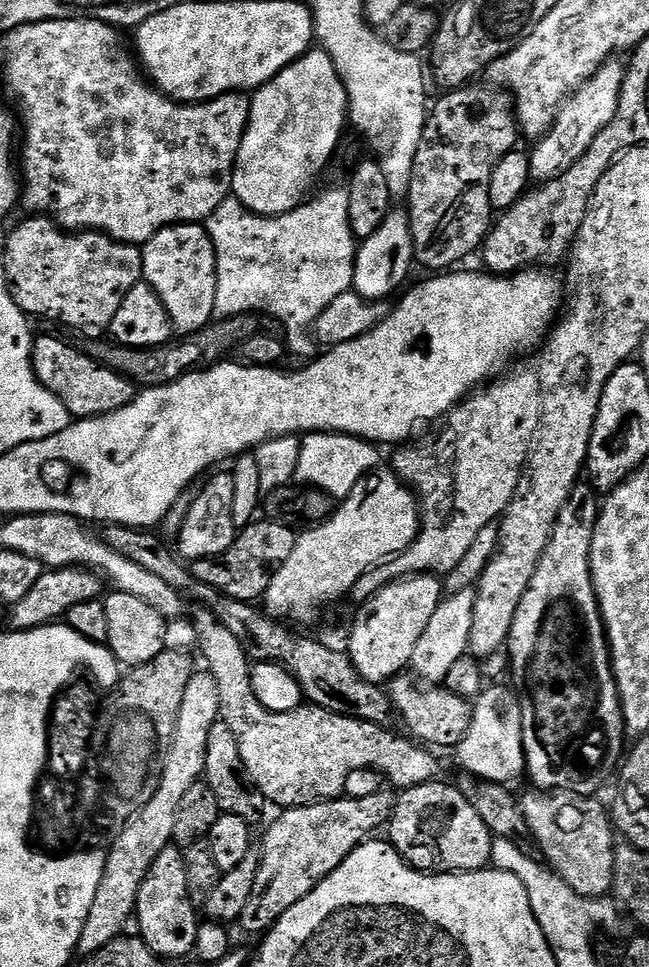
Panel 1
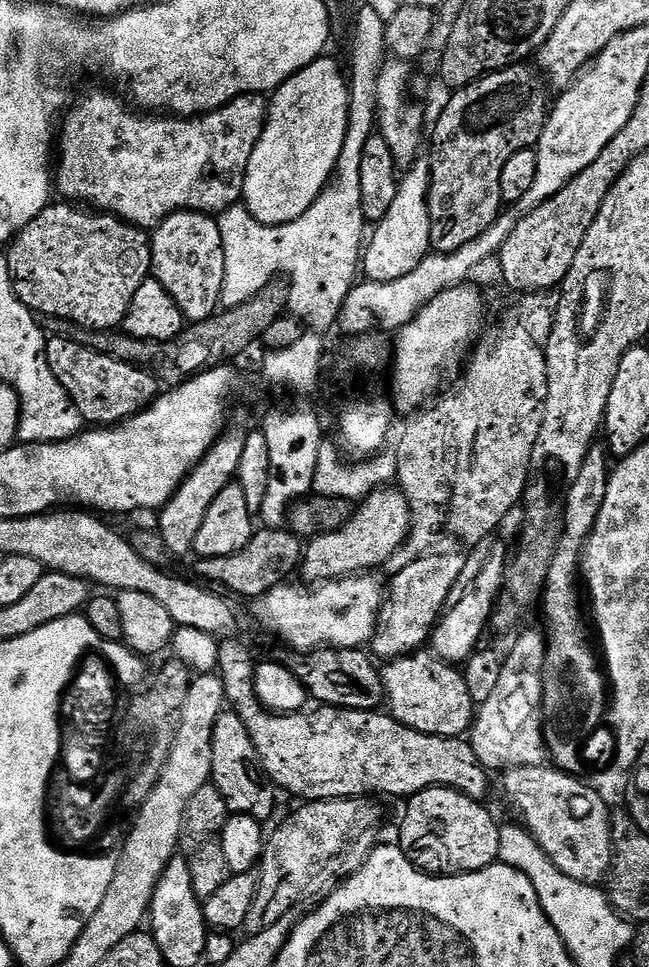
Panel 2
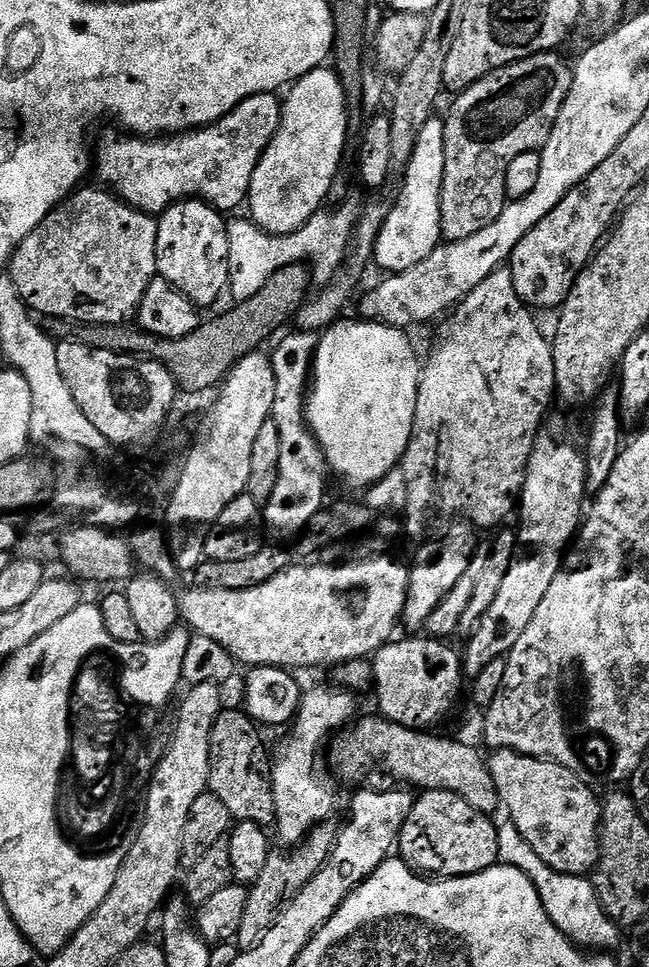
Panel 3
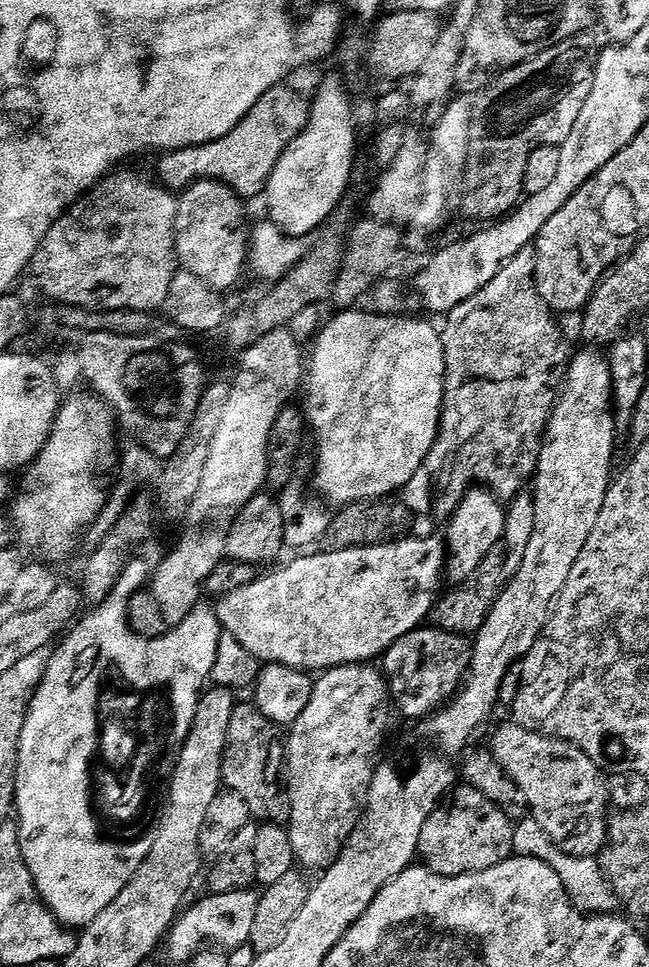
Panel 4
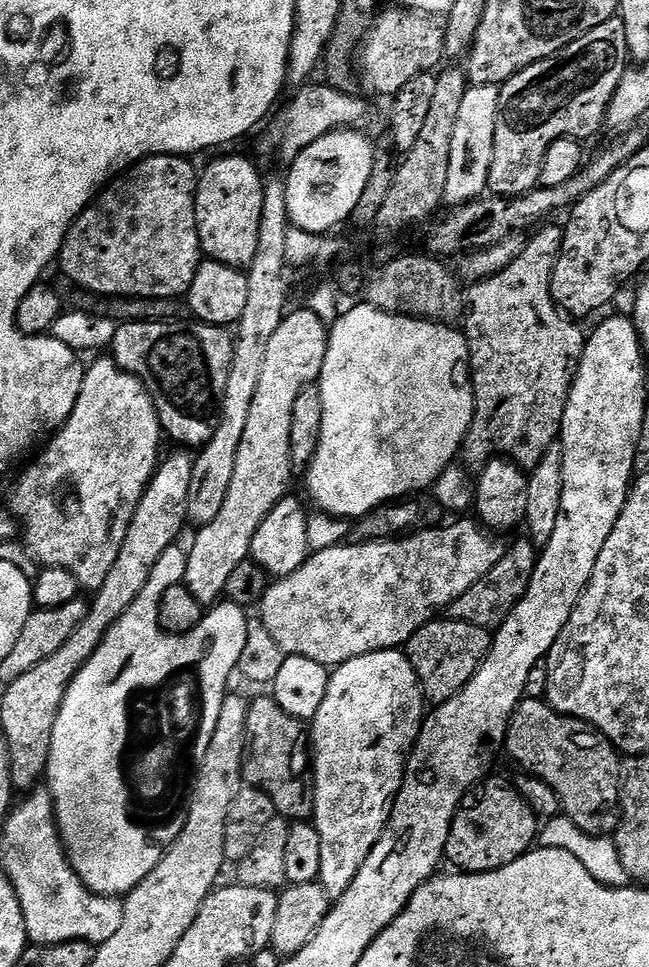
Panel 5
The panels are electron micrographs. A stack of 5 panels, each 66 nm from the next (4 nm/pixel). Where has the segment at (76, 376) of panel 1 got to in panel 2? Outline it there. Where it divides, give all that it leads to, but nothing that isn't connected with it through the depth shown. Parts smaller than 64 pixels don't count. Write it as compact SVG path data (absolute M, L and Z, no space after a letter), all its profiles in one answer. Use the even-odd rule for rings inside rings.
M49 339L47 350L50 370L89 425L115 426L128 419L124 414L126 362L118 362L106 354L98 354L82 345L58 339Z

